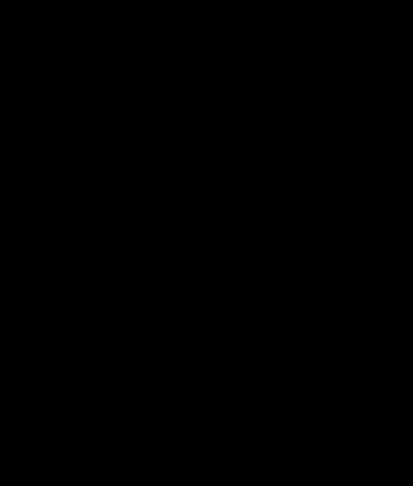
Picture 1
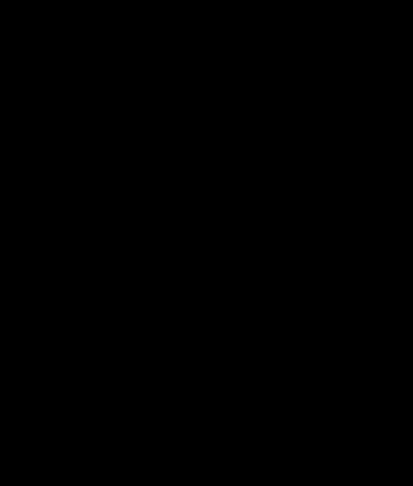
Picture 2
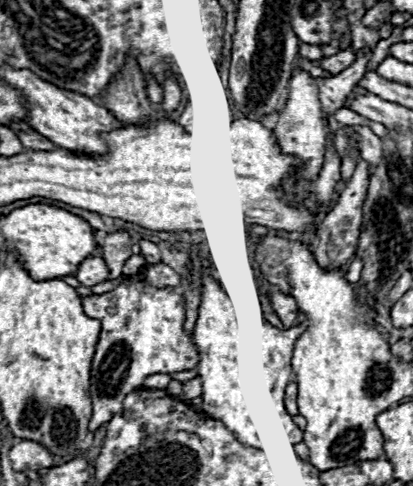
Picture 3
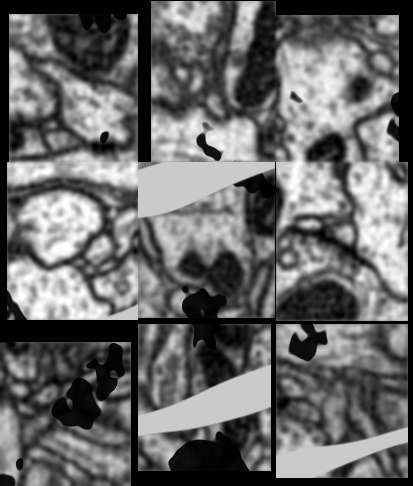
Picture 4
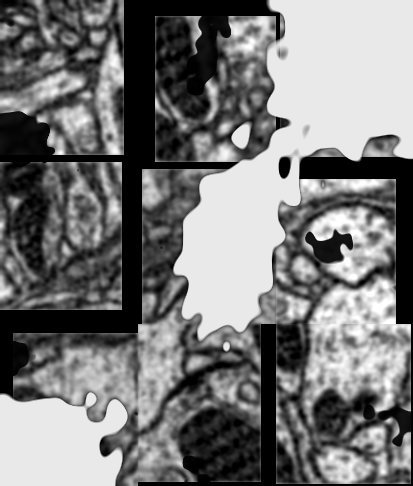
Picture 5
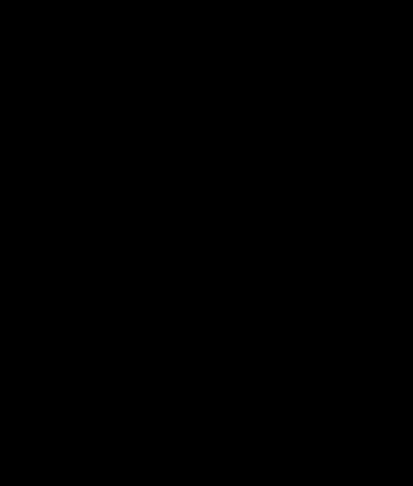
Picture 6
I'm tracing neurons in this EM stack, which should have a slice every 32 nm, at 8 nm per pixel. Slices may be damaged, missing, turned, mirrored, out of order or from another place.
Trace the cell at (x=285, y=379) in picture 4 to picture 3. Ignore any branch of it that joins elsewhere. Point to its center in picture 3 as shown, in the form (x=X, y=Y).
(x=151, y=253)

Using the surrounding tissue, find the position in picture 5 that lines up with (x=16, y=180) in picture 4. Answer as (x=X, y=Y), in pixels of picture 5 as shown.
(x=388, y=194)

